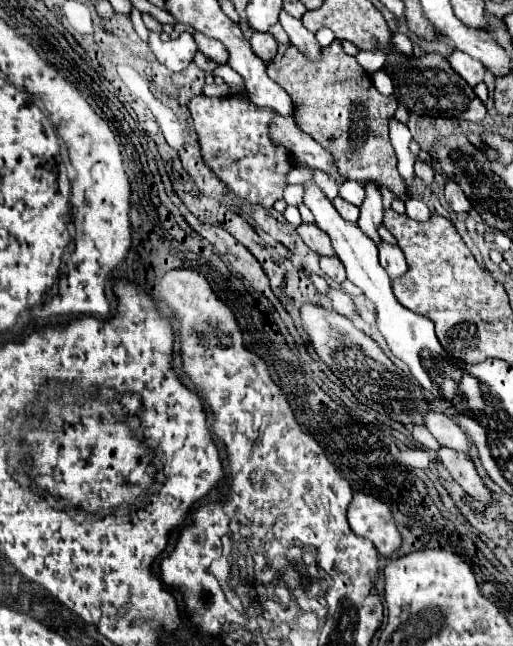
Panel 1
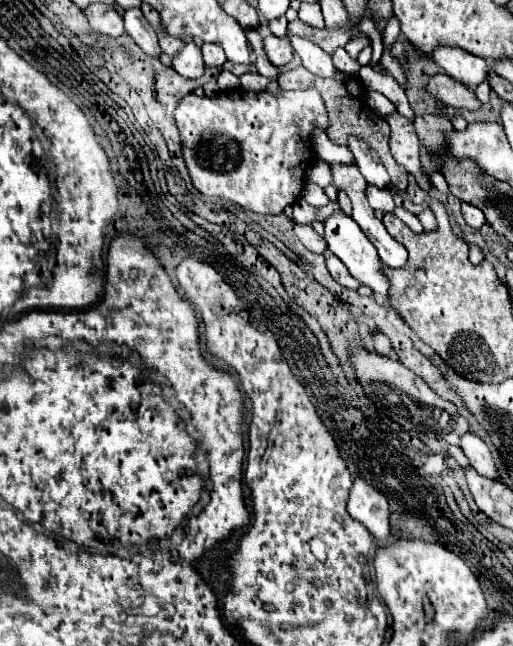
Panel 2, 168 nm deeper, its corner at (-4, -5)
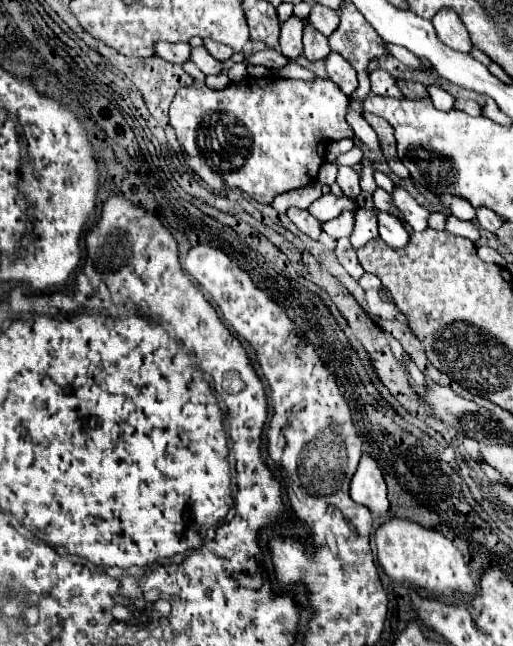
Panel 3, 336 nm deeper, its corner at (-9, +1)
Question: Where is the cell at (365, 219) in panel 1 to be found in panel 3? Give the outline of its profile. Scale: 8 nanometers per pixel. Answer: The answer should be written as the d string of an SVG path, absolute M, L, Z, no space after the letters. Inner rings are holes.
M347 109L347 123L353 127L353 131L355 131L355 137L363 143L363 145L367 145L369 149L373 149L373 151L379 151L379 141L377 141L377 137L375 137L375 131L371 129L371 125L361 117L361 113L357 113L355 109Z

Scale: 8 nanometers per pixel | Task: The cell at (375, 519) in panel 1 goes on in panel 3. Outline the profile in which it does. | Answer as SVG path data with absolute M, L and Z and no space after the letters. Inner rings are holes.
M369 453L361 455L359 467L351 479L351 499L367 505L375 517L389 513L389 499L383 473Z

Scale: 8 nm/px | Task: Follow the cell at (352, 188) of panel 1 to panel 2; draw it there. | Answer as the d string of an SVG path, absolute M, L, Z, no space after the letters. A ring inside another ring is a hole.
M366 187L366 199L374 211L382 213L392 213L394 211L394 199L388 189L378 189L378 187Z

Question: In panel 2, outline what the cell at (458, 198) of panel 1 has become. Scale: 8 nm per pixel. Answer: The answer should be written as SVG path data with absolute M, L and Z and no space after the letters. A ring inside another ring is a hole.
M462 203L462 215L464 215L466 223L468 223L470 227L474 227L474 229L480 229L480 227L486 223L484 213L482 213L478 207L470 205L470 203Z

